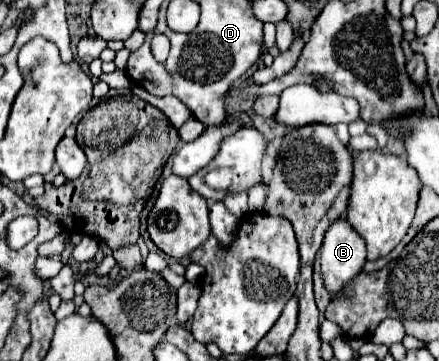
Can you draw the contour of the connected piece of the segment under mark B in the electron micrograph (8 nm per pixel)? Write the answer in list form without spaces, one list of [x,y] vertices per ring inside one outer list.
[[[339,218],[327,232],[321,246],[321,272],[331,296],[341,294],[345,282],[355,278],[365,264],[365,240],[353,226]]]

